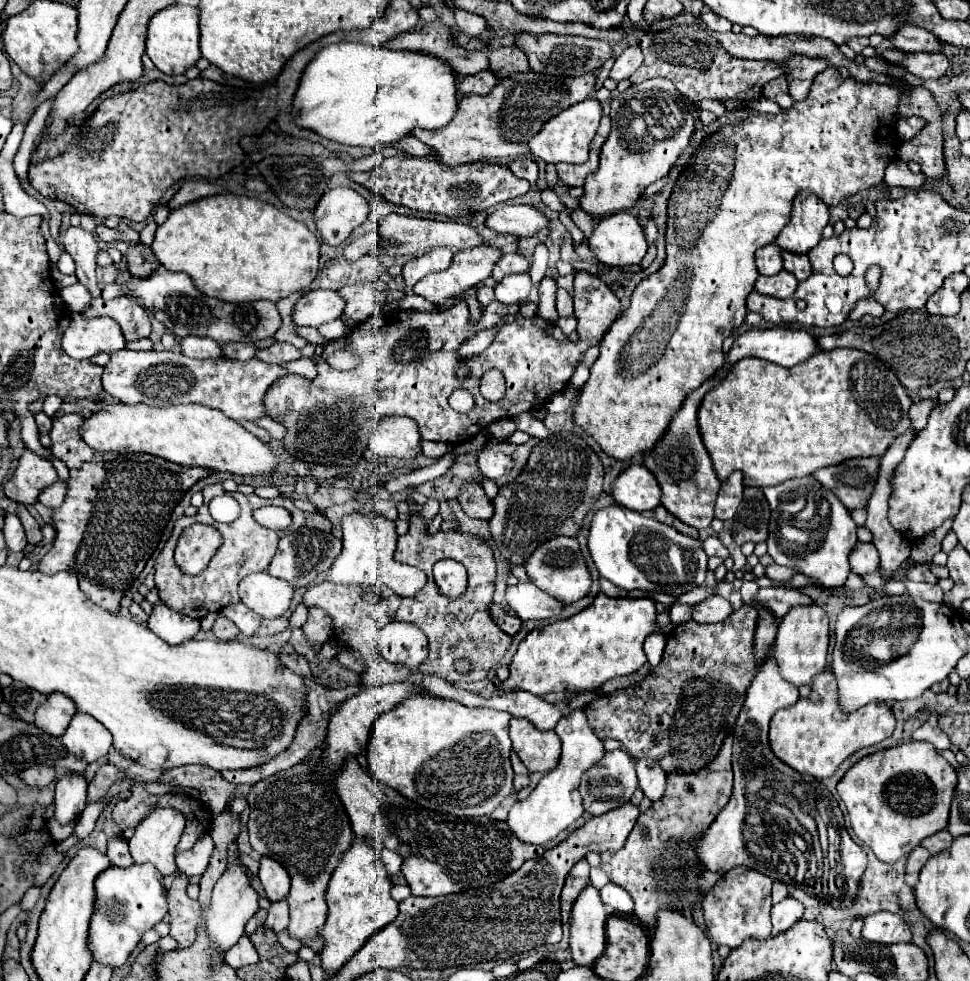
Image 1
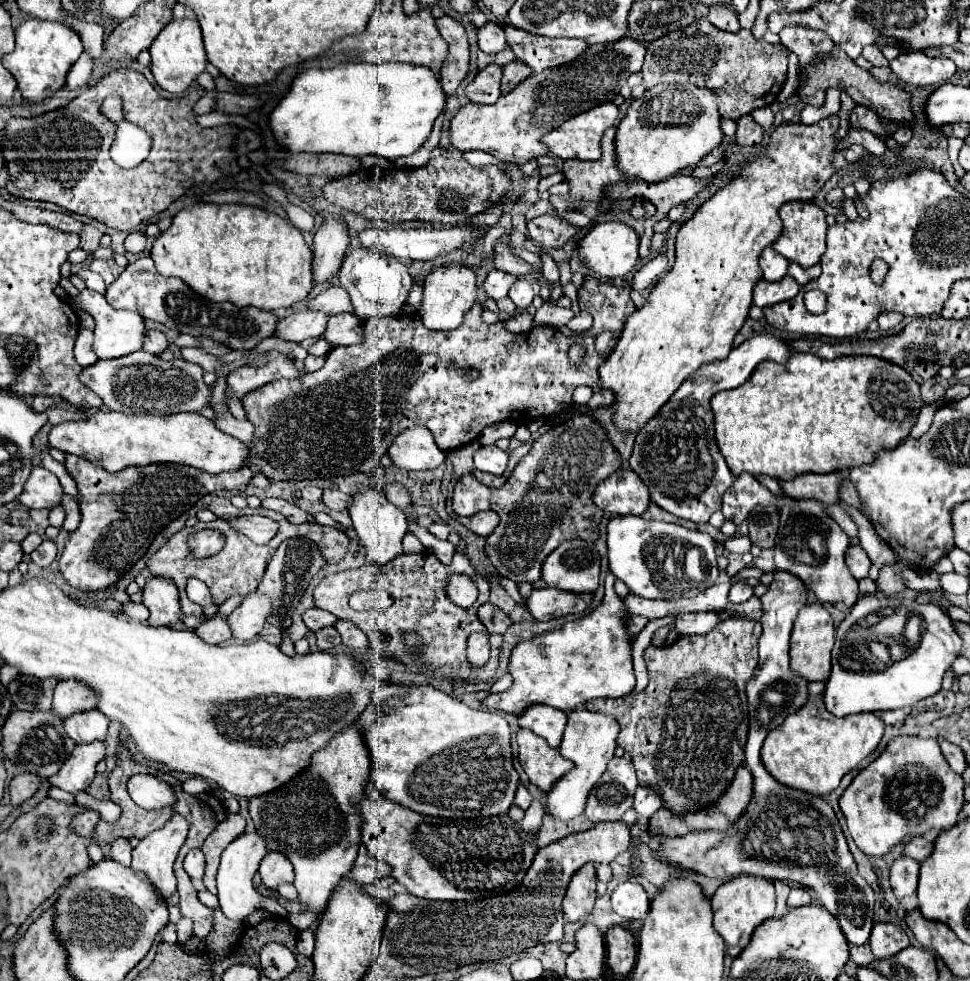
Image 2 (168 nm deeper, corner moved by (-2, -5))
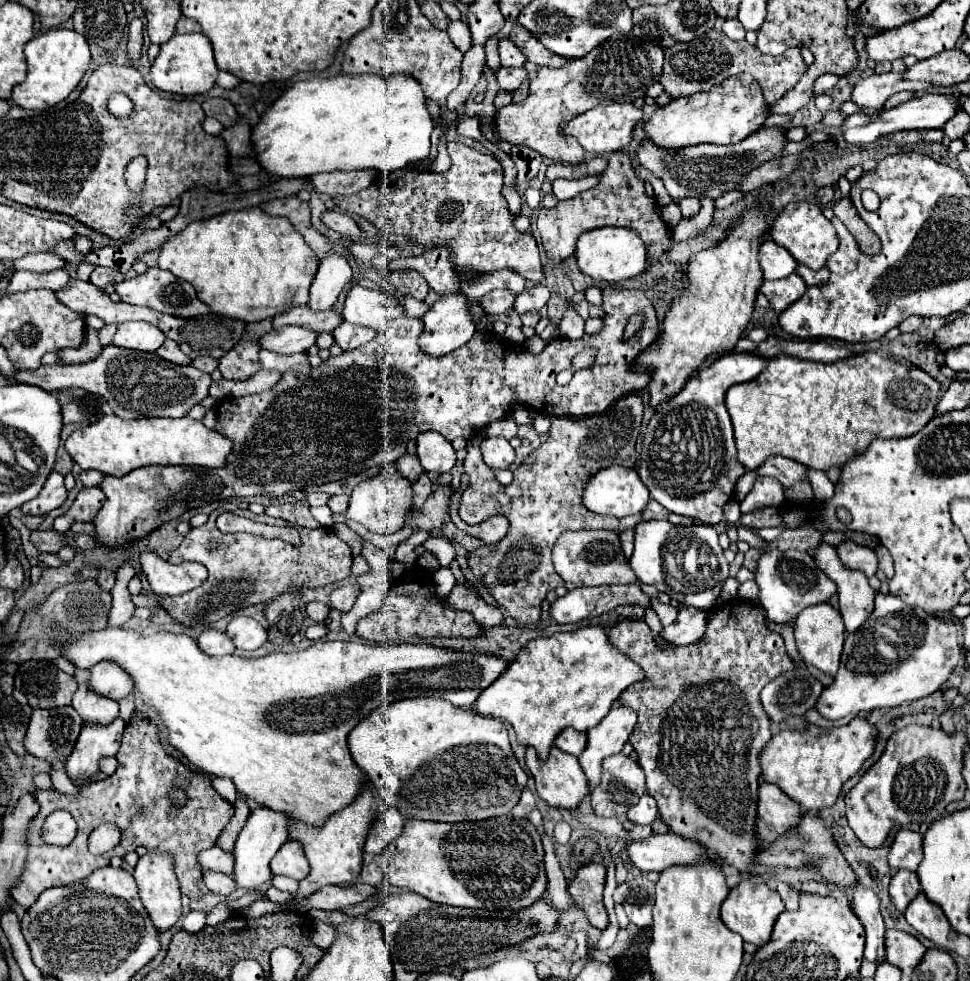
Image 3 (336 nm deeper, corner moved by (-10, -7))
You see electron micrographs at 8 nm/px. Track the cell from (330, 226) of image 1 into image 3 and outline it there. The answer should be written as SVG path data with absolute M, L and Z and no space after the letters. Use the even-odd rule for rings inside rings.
M337 253L325 257L311 283L311 299L307 307L311 307L311 311L325 311L333 307L349 281L351 265L347 263L347 259Z

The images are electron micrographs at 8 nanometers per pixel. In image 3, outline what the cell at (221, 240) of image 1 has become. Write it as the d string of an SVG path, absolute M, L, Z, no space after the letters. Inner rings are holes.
M259 207L195 221L171 237L159 253L159 269L191 283L213 313L245 323L273 319L293 307L307 305L317 267L319 259L303 235L287 219L271 217Z

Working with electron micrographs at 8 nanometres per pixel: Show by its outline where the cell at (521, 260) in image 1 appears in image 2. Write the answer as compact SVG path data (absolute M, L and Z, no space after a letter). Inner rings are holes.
M493 269L487 273L487 279L485 279L485 293L489 295L489 299L493 301L499 301L503 297L507 297L507 291L509 287L517 281L515 275L511 273L505 273L505 271L499 271L499 269Z

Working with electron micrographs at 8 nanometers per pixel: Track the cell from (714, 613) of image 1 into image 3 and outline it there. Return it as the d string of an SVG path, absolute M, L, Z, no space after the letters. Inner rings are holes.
M681 607L679 617L673 625L663 627L659 637L671 645L689 645L703 637L703 627L707 625L709 611L695 607Z

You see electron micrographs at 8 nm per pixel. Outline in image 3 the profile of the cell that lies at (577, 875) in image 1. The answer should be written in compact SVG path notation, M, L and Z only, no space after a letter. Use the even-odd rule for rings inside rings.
M585 863L577 869L573 881L569 883L569 895L573 897L577 907L587 915L589 923L597 929L605 929L609 925L603 903L605 873L607 867L603 863Z

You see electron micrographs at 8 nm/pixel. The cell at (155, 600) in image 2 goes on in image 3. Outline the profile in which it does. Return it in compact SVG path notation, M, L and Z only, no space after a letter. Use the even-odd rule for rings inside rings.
M155 551L141 553L139 563L155 595L181 595L199 587L207 579L207 569L201 563L173 565L161 559Z

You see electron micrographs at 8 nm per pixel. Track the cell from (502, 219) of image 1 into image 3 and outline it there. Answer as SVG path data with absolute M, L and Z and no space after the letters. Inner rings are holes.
M325 211L321 215L321 223L327 225L331 231L339 233L341 237L349 237L349 239L363 237L363 231L357 227L357 223L339 211Z

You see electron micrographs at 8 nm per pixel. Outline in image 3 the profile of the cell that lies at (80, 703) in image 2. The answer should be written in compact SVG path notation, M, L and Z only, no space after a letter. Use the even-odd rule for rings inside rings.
M101 661L95 667L91 667L89 687L99 695L109 695L111 699L119 701L133 691L133 681L131 675L117 663Z

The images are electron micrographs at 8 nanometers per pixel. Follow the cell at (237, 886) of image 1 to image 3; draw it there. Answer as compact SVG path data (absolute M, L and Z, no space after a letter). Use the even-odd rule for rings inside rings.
M257 807L247 817L237 841L235 841L235 883L241 889L253 891L255 887L263 885L265 881L273 879L273 873L269 869L269 861L275 857L275 853L281 849L281 845L289 839L289 819L283 813L275 813L267 807Z

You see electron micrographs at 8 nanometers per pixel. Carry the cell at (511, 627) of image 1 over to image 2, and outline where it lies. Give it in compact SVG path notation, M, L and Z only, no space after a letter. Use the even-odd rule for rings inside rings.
M491 603L481 605L477 609L477 615L479 615L479 619L483 621L483 625L487 627L489 633L501 633L503 635L513 625L511 617L503 609L499 609L499 607L491 605Z

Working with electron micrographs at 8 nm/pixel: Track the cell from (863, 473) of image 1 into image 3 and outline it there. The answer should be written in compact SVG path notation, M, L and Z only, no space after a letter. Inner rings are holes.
M771 455L763 465L759 465L757 475L775 477L783 483L785 489L789 489L795 481L807 479L805 471L807 471L807 467L801 465L801 463L795 463L793 459L787 459L787 457L781 457L781 455Z

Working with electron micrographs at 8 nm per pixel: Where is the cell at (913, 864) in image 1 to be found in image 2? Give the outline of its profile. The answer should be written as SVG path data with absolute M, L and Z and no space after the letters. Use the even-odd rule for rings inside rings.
M899 857L891 867L891 887L897 899L903 899L917 891L917 877L919 877L919 863L911 857Z

